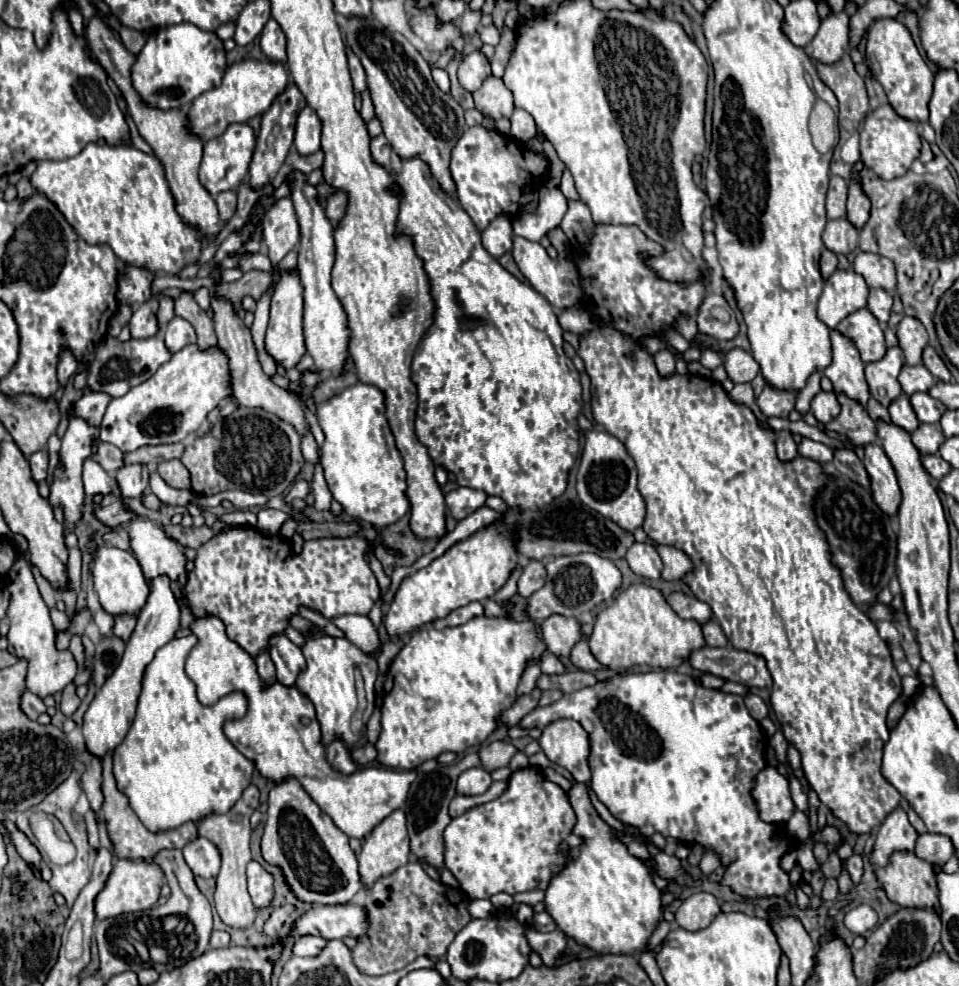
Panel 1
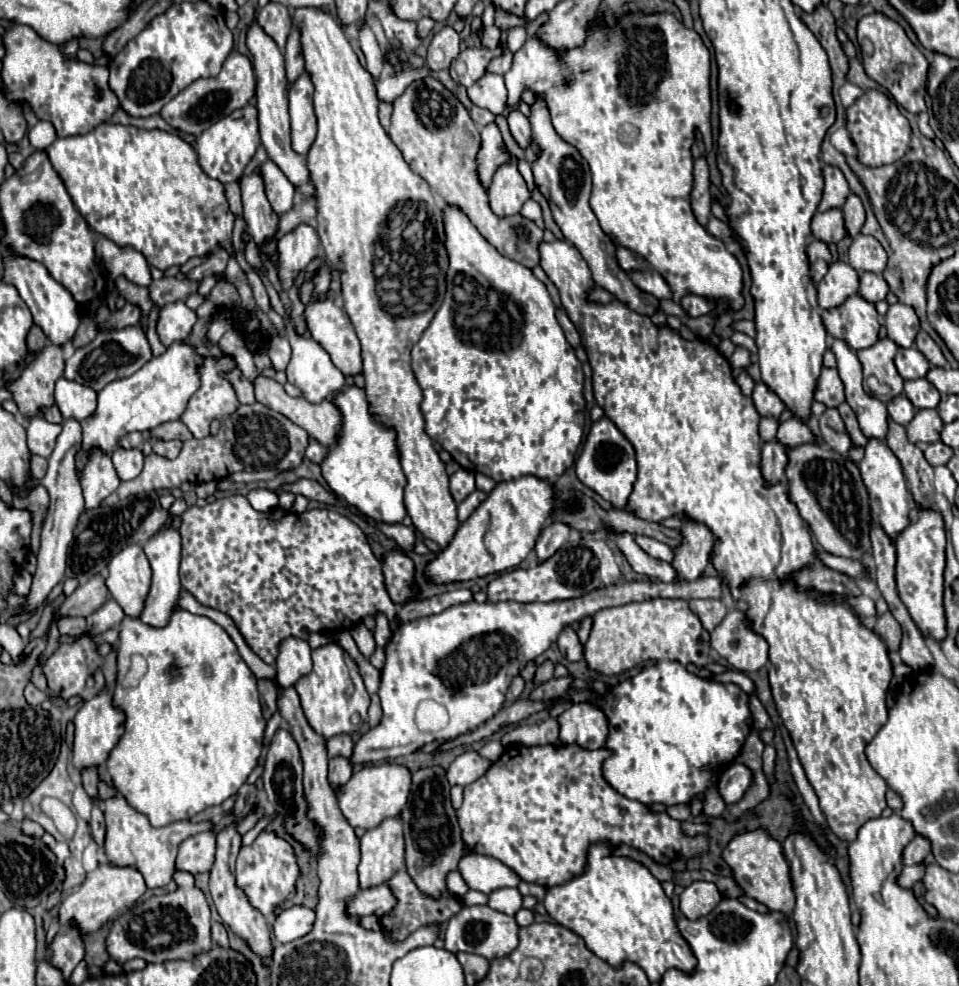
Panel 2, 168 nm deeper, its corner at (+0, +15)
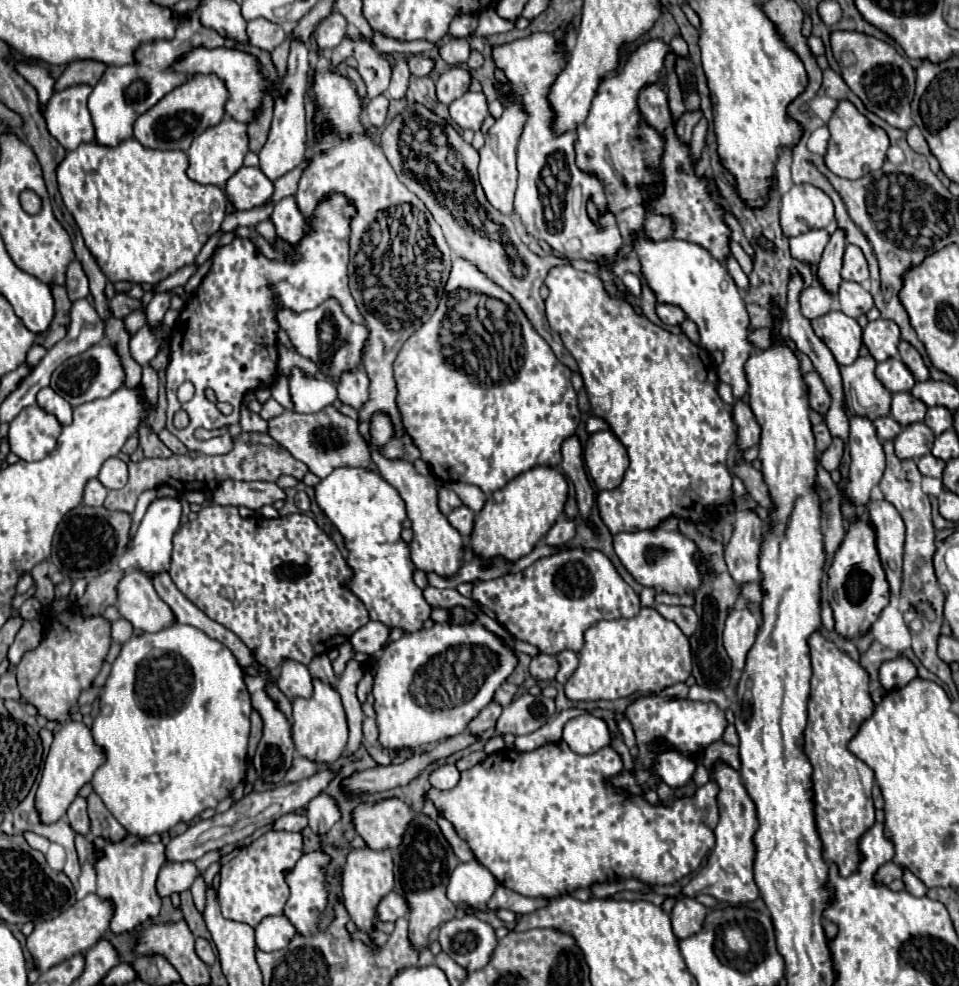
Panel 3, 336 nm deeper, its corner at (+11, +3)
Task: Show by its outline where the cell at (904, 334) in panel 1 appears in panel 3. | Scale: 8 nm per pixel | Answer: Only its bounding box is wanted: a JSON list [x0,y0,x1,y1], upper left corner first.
[864,319,900,361]

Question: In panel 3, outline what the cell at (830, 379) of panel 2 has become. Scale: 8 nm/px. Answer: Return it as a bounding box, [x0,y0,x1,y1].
[806,371,832,415]

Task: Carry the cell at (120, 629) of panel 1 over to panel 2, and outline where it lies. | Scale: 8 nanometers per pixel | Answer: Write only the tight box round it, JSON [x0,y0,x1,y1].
[107,609,265,827]

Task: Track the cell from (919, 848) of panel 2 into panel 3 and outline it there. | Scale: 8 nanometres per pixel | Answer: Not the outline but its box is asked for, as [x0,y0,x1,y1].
[876,861,904,885]

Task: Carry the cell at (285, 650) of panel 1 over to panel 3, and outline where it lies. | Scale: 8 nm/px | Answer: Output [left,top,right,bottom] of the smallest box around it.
[276,659,312,701]

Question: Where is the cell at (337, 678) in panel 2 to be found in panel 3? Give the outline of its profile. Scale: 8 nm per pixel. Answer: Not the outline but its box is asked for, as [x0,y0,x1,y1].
[292,679,348,763]

